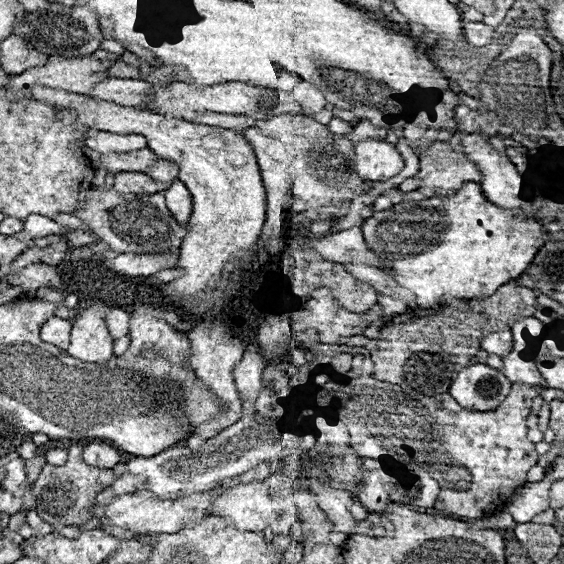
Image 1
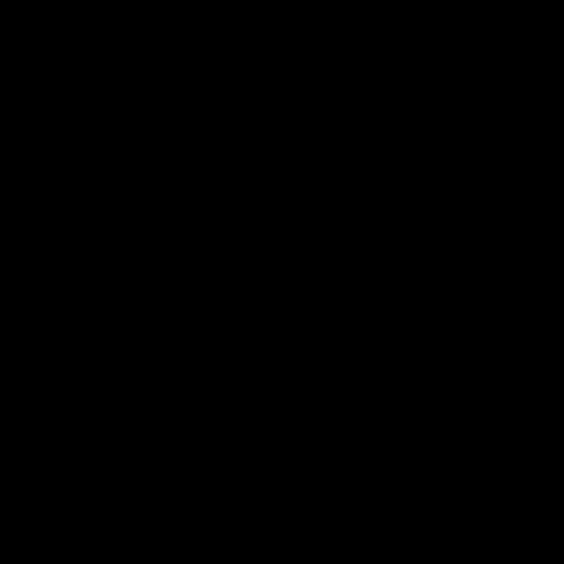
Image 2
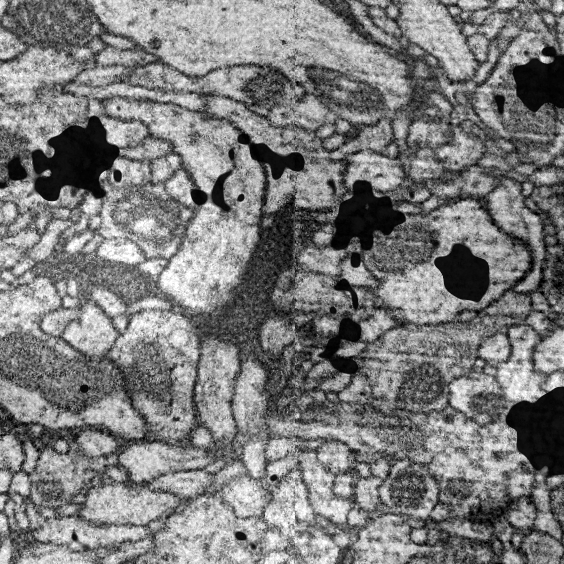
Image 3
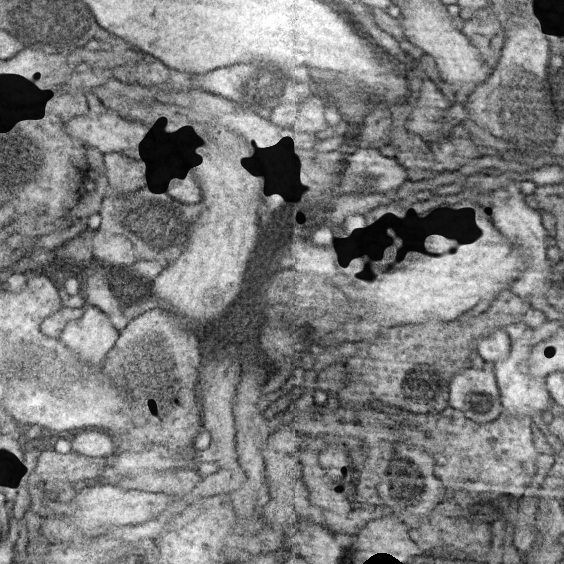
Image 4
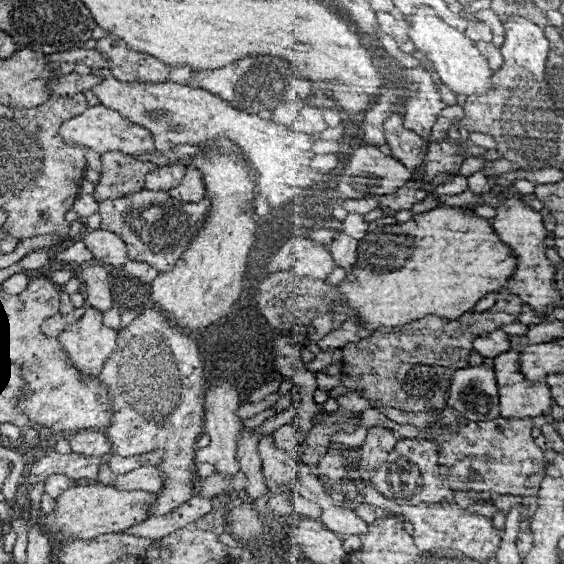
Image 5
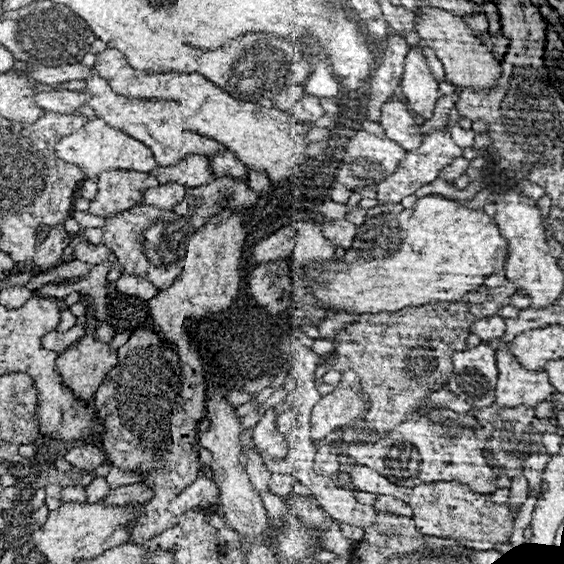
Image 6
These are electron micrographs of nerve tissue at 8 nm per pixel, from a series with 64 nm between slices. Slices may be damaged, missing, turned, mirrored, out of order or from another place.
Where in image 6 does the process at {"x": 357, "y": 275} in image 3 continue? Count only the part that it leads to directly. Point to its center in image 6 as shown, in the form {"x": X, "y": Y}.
{"x": 342, "y": 233}

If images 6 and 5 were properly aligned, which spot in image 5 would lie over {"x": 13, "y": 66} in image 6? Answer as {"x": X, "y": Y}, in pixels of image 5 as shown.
{"x": 13, "y": 52}

